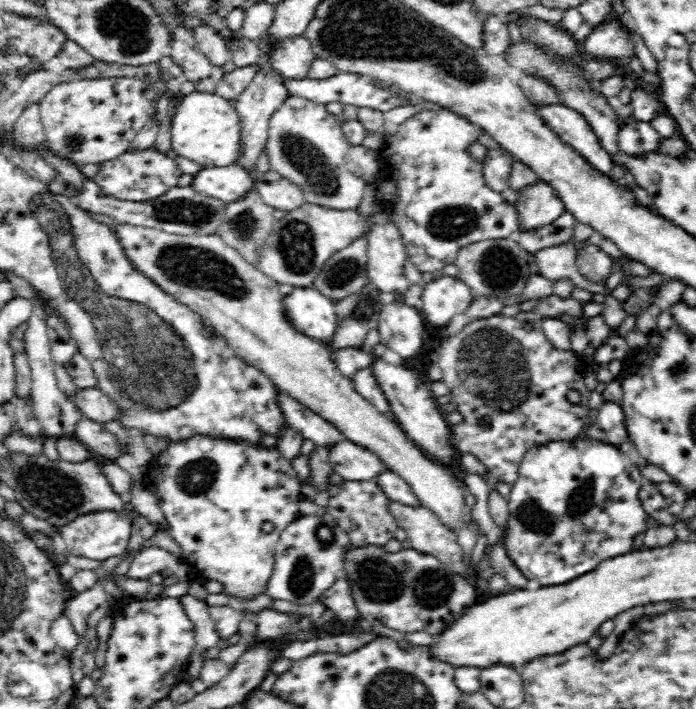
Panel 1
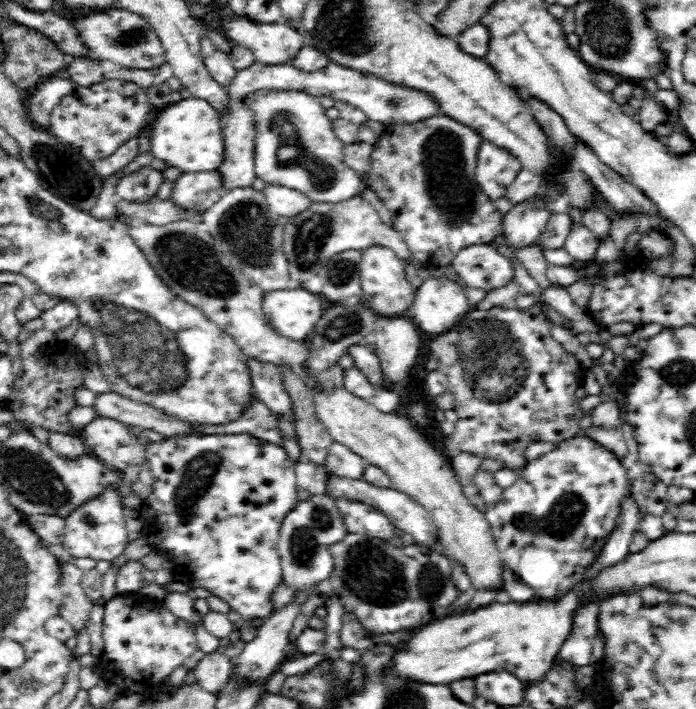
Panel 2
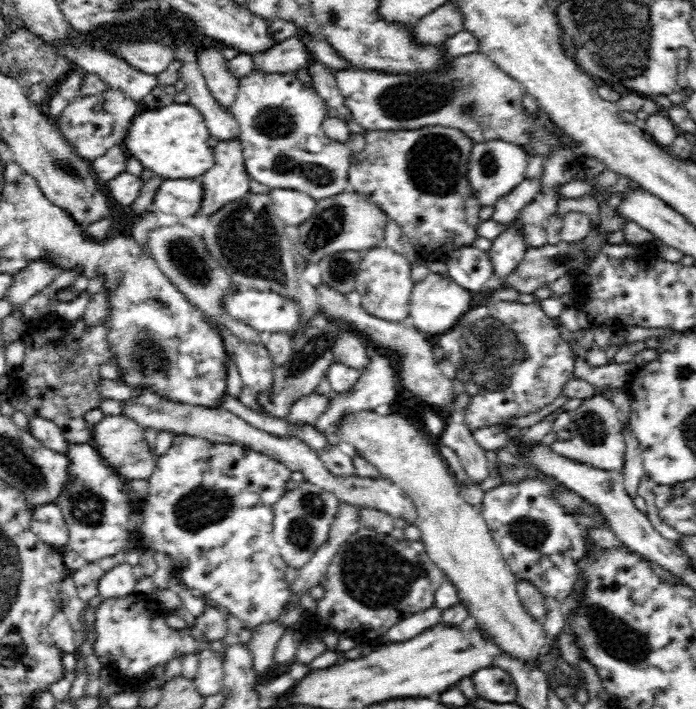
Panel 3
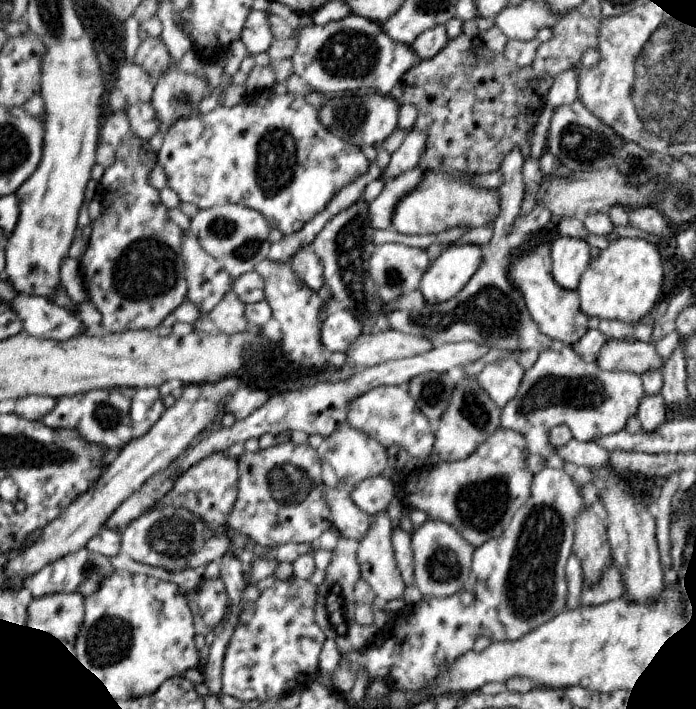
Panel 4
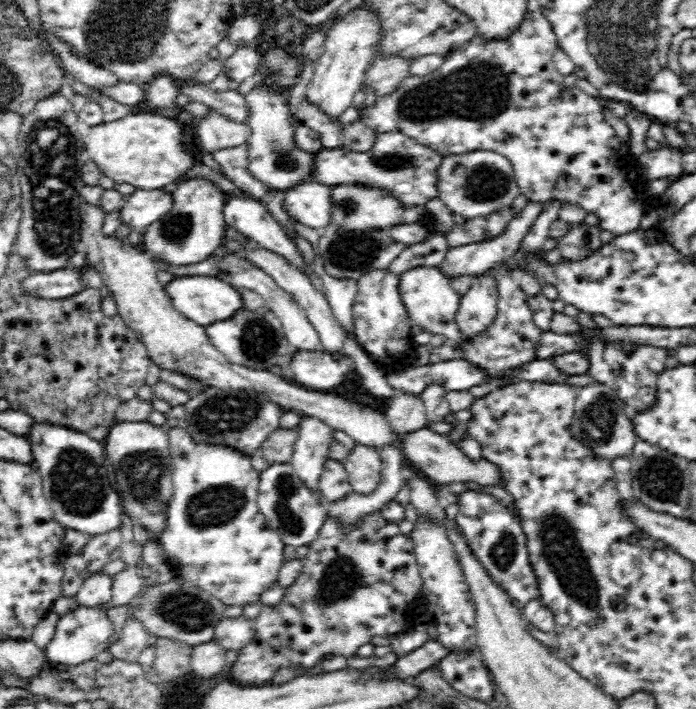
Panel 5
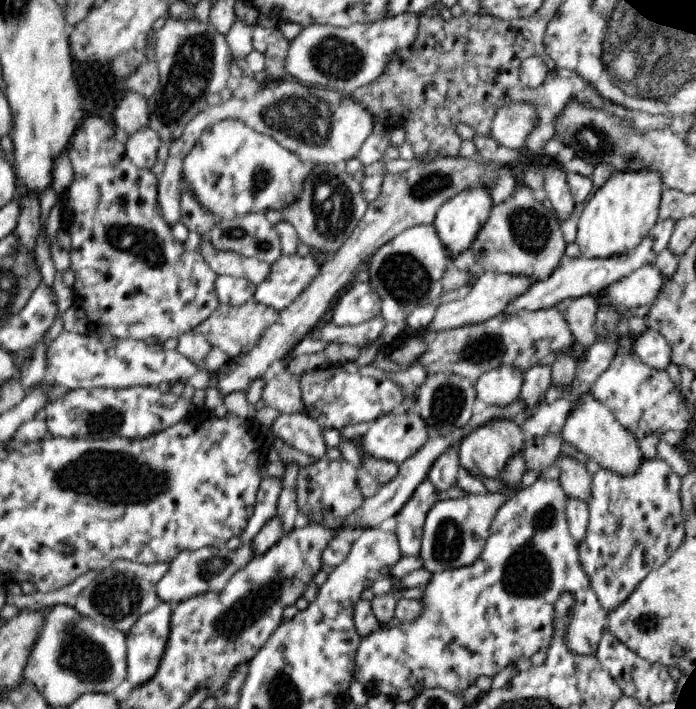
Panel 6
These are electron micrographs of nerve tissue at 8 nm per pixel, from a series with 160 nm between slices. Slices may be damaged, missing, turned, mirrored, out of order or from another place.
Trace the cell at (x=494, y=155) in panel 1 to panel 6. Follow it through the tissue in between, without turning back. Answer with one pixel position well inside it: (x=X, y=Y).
(x=454, y=532)

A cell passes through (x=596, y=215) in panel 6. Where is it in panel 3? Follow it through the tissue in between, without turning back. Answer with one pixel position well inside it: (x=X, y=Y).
(x=172, y=141)

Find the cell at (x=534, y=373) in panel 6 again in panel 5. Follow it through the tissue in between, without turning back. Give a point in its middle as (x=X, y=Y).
(x=397, y=163)

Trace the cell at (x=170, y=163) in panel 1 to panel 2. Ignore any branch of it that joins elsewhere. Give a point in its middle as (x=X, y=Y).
(x=140, y=187)

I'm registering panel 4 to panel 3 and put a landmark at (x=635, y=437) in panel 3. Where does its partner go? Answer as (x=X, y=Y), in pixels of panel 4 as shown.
(x=141, y=570)

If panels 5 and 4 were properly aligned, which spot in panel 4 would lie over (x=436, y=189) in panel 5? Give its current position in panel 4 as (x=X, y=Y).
(x=453, y=510)

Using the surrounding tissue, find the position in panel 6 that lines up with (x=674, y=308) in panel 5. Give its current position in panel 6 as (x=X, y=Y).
(x=270, y=674)

